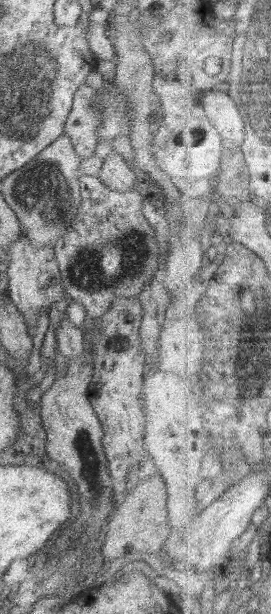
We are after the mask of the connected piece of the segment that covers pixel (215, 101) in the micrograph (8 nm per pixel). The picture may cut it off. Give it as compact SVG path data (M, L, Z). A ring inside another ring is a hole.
M208 90L203 97L203 105L206 105L216 127L224 133L228 147L240 147L246 141L247 123L235 97L226 91Z

